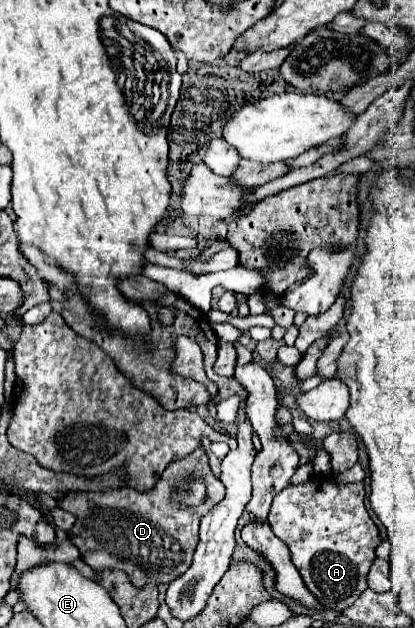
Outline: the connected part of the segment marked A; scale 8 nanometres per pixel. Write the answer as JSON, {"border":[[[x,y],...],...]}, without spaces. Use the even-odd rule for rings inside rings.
{"border":[[[313,474],[305,484],[291,484],[279,492],[267,520],[275,536],[289,544],[305,586],[321,606],[343,612],[367,590],[367,574],[381,538],[365,508],[363,482],[339,484],[331,476]]]}

